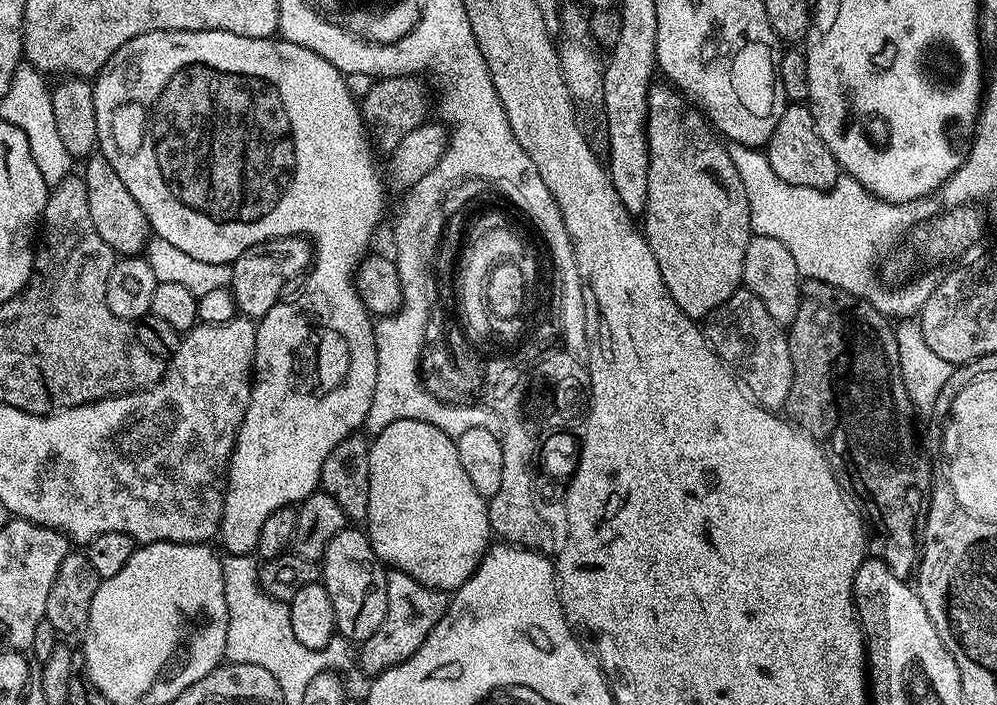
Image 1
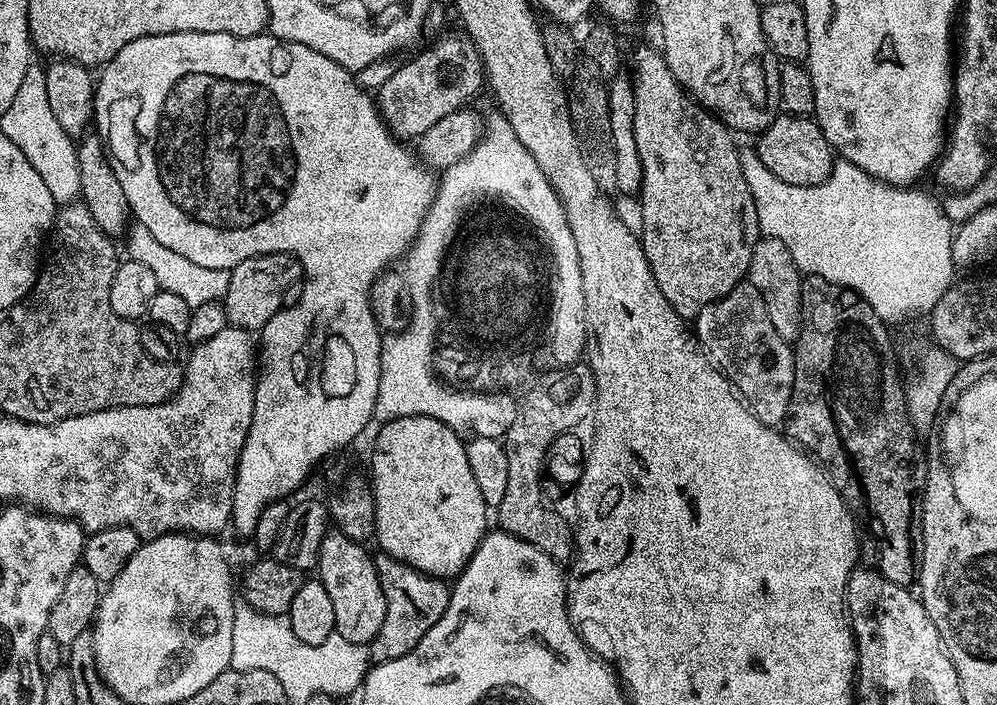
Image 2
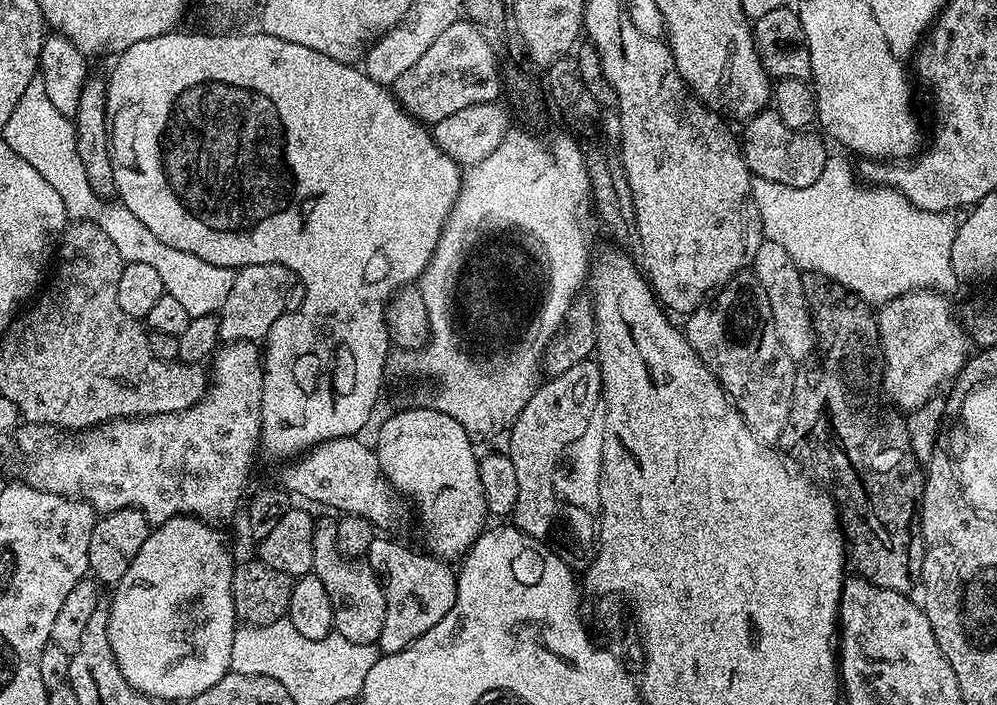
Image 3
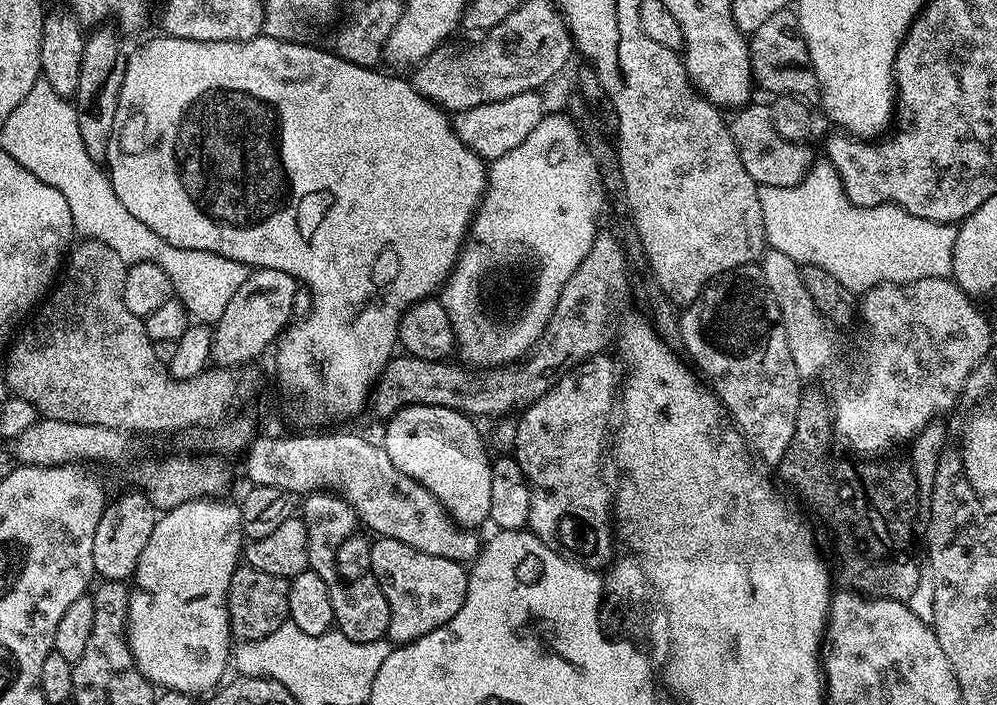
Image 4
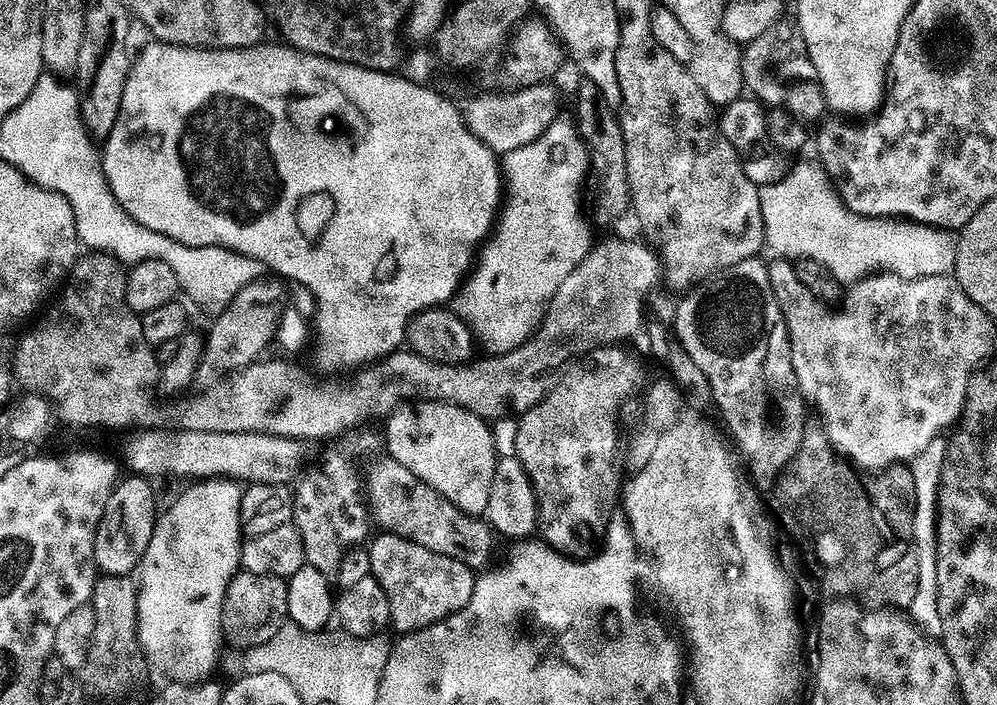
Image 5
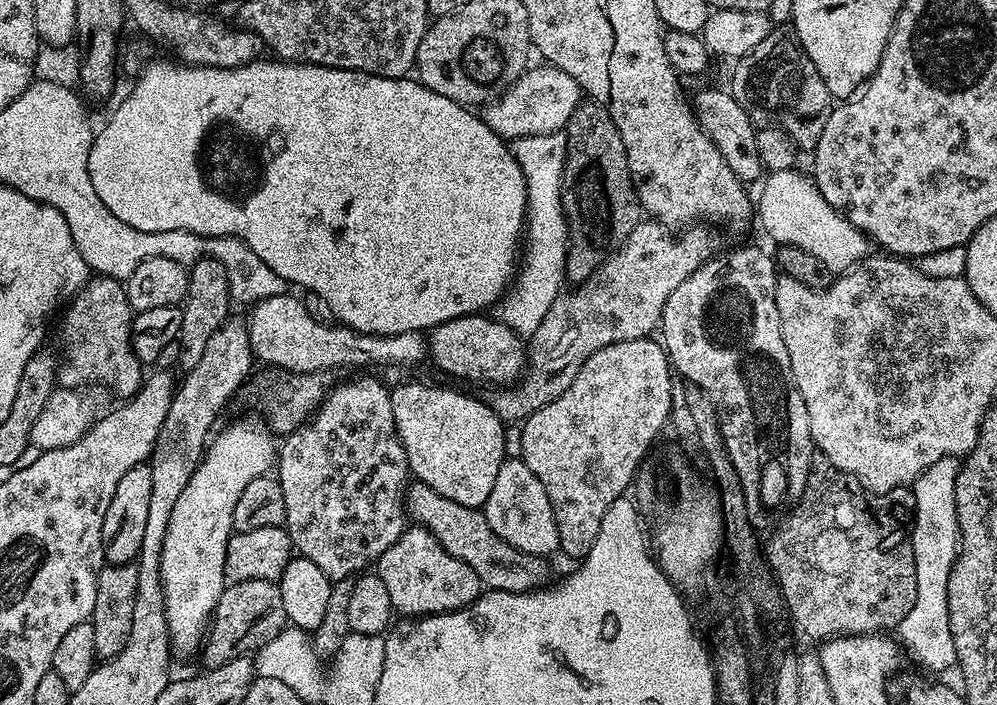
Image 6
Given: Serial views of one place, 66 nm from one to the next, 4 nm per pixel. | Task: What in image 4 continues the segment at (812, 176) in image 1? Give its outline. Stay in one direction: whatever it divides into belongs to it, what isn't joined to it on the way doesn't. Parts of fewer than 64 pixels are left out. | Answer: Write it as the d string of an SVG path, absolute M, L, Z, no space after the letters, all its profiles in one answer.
M749 102L743 108L735 109L731 117L732 137L740 151L742 166L746 166L746 174L757 186L794 186L803 180L814 163L814 155L807 143L788 141L780 136L771 118L772 109L767 103Z

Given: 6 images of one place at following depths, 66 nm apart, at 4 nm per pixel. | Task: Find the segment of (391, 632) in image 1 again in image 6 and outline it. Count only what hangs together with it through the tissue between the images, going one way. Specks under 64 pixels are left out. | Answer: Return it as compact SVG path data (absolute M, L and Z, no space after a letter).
M421 526L406 527L397 541L375 562L374 572L386 586L393 609L404 618L456 612L482 595L478 574L466 562L448 554L438 538Z

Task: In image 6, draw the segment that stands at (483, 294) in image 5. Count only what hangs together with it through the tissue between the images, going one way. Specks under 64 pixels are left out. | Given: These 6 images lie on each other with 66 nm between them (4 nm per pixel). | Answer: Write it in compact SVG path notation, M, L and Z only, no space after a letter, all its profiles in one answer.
M558 131L523 136L521 140L515 141L514 155L526 178L528 191L526 243L522 248L522 263L514 277L514 283L507 295L499 301L498 319L521 338L530 338L534 330L542 326L546 310L550 310L550 306L562 295L562 289L565 287L563 284L566 284L570 241L560 191L564 185L564 164L568 161L567 135Z

